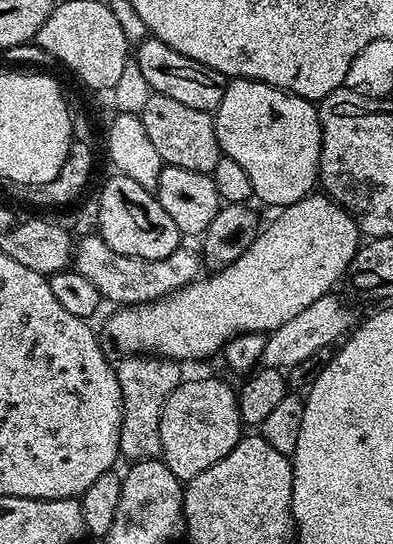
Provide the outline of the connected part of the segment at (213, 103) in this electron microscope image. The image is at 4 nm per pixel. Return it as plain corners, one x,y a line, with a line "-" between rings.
147,36
137,42
136,62
151,91
168,95
168,99
176,99
176,103
184,103
184,107
196,107
196,111
213,114
220,107
220,99
224,99
228,84
224,74
212,67
204,67
204,63
196,63
196,59
180,55
180,51
172,51
172,47
160,39

